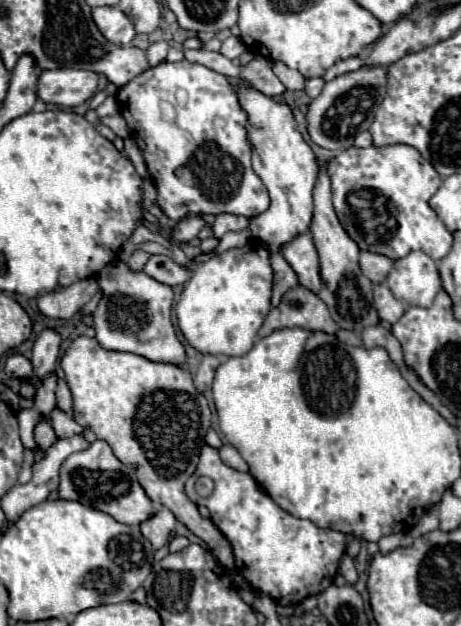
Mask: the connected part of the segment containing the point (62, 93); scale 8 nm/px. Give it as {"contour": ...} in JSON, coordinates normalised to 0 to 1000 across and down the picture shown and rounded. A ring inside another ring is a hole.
{"contour":[[[91,112],[78,134],[78,153],[95,166],[174,169],[204,153],[213,118],[187,112]]]}

